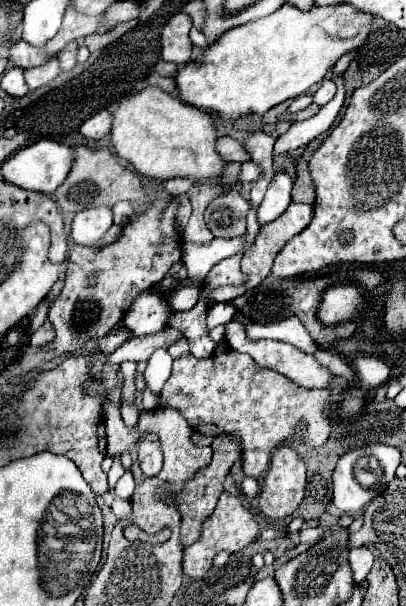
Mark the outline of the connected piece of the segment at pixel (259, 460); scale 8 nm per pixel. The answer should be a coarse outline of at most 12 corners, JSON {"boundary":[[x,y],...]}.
{"boundary":[[238,351],[174,359],[160,405],[232,435],[244,475],[332,431],[330,391]]}

